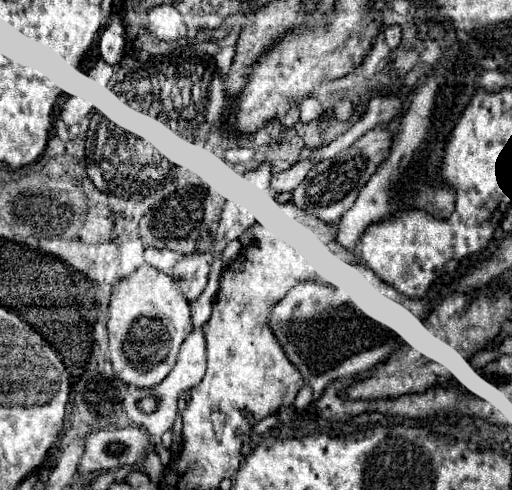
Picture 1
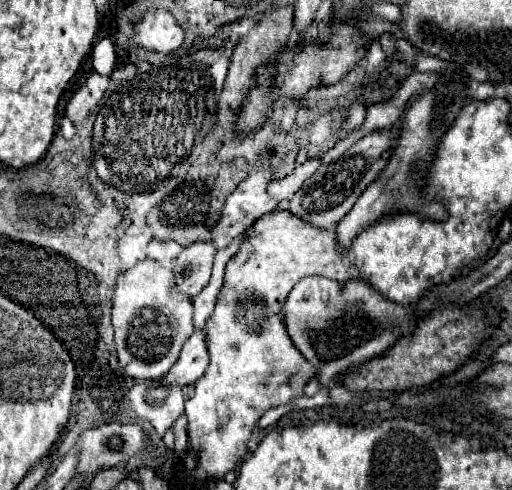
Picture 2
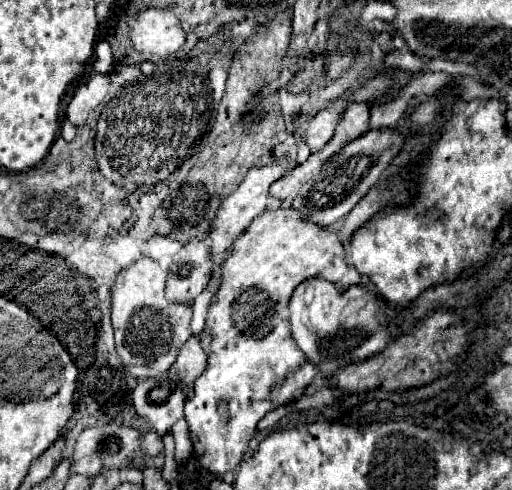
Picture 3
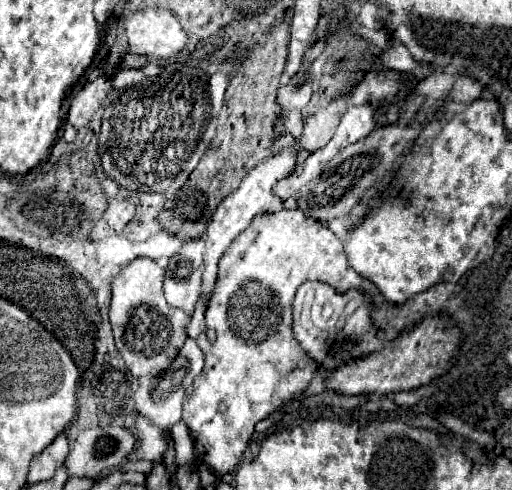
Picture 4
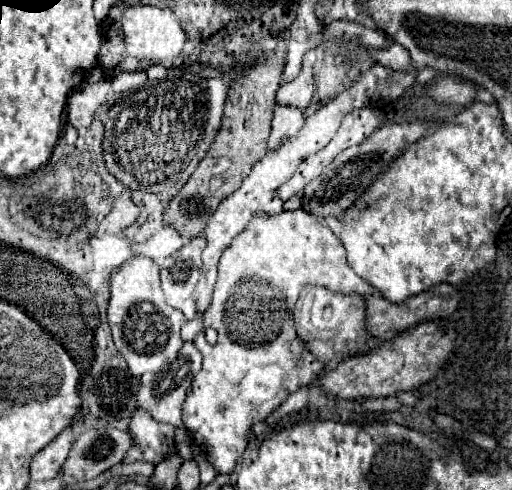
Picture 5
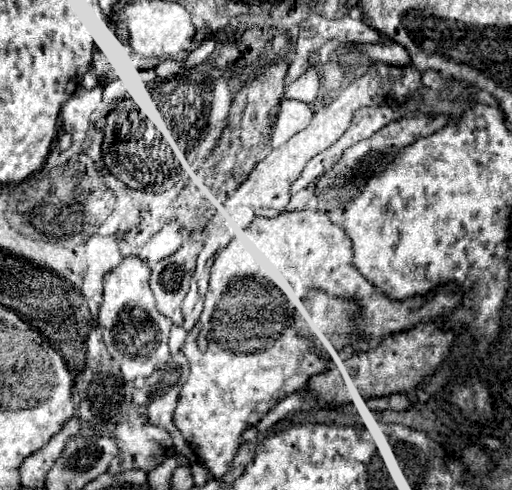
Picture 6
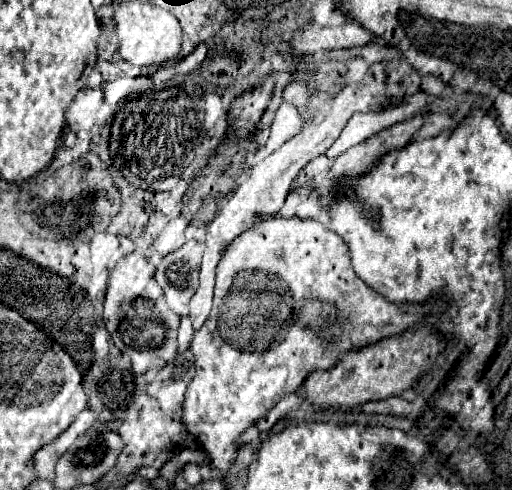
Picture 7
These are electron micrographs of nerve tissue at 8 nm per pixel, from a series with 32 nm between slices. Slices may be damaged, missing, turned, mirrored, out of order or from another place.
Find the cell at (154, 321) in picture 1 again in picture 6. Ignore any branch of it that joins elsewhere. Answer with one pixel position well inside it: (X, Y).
(133, 332)

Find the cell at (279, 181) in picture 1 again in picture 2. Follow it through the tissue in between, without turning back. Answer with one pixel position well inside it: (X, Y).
(283, 189)

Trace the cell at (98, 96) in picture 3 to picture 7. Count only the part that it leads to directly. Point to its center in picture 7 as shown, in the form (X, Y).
(81, 117)

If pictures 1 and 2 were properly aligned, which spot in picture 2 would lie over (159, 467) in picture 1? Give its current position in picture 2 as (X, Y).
(163, 461)

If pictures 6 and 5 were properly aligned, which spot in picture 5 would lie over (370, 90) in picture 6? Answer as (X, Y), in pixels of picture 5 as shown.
(365, 93)

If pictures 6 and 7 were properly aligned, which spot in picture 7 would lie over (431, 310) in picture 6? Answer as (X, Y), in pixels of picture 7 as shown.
(426, 313)

